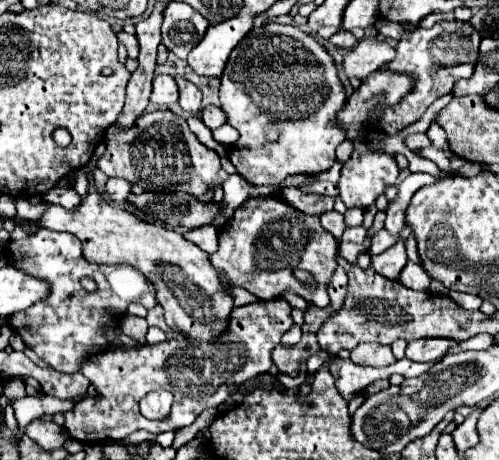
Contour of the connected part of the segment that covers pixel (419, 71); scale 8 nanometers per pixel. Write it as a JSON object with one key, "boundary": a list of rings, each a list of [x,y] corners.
{"boundary":[[[381,21],[375,25],[383,35],[397,39],[395,47],[395,59],[385,65],[385,69],[409,75],[413,79],[413,89],[397,103],[397,105],[377,105],[373,111],[373,117],[369,119],[369,125],[381,133],[395,135],[403,127],[419,121],[425,113],[425,109],[439,99],[445,93],[451,93],[457,79],[467,79],[475,71],[475,61],[479,59],[479,33],[469,25],[461,21],[449,21],[449,23],[437,23],[431,29],[417,27],[415,31],[407,31],[403,25],[395,25],[389,21]]]}

